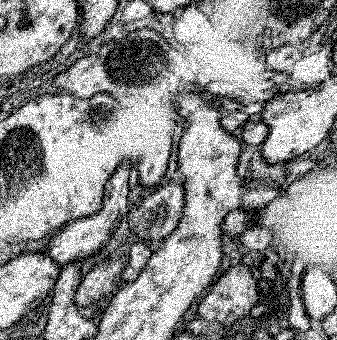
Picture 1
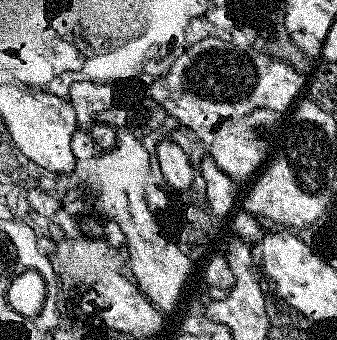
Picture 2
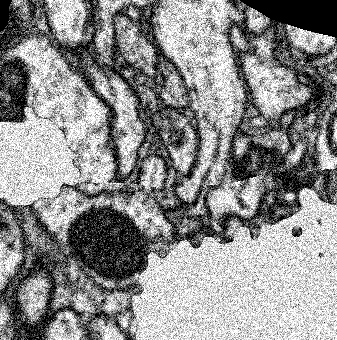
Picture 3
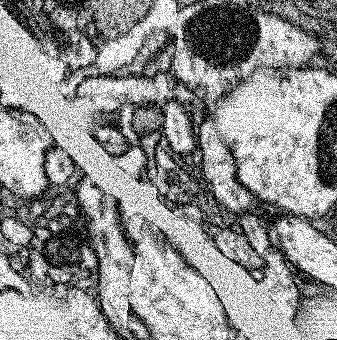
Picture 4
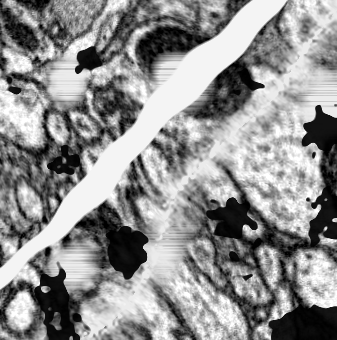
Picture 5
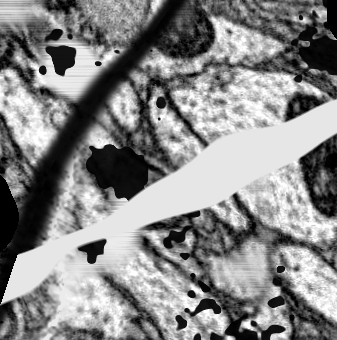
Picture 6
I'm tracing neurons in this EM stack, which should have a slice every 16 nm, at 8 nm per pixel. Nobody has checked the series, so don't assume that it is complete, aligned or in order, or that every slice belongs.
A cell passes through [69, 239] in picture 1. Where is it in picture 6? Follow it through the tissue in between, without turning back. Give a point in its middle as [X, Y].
[185, 150]

